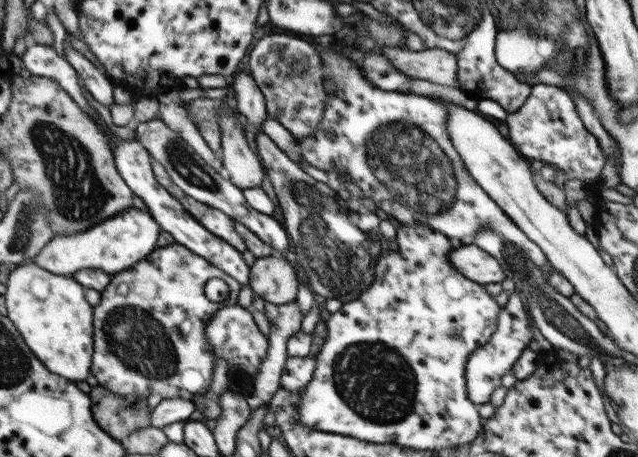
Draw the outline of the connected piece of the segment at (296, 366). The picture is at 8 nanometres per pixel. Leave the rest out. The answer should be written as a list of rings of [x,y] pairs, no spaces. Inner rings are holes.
[[[289,357],[281,375],[280,389],[286,389],[288,393],[301,393],[312,379],[315,368],[315,360],[306,357]]]

